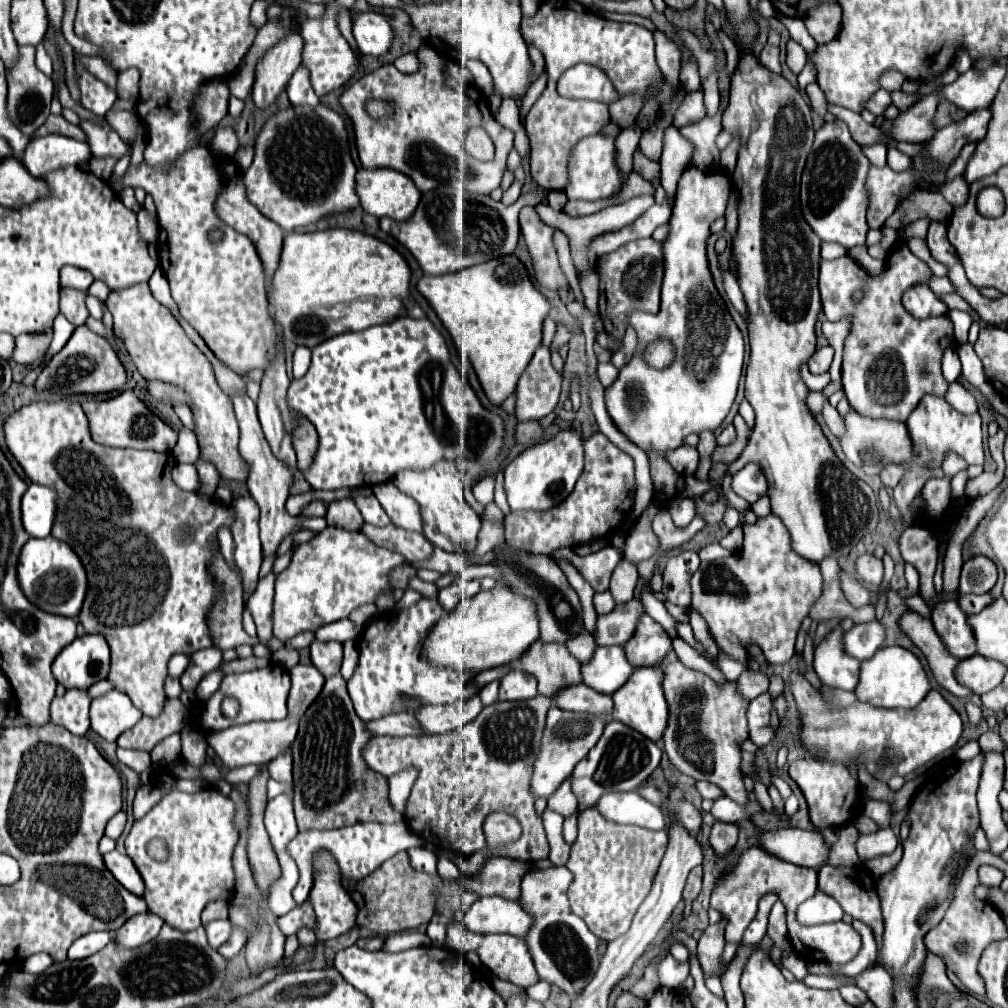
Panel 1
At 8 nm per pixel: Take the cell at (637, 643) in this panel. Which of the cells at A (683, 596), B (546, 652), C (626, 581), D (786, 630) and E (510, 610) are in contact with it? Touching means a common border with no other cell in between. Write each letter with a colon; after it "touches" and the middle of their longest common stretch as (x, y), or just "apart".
A: apart
B: apart
C: apart
D: apart
E: apart

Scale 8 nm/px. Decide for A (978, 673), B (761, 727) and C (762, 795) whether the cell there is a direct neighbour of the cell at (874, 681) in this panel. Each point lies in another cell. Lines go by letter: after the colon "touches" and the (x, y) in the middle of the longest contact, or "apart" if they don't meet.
A: apart
B: apart
C: apart

